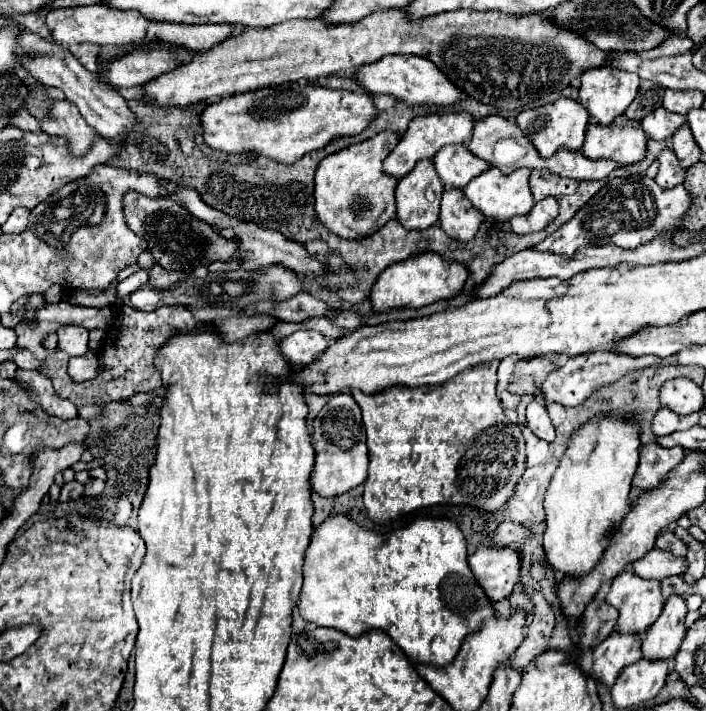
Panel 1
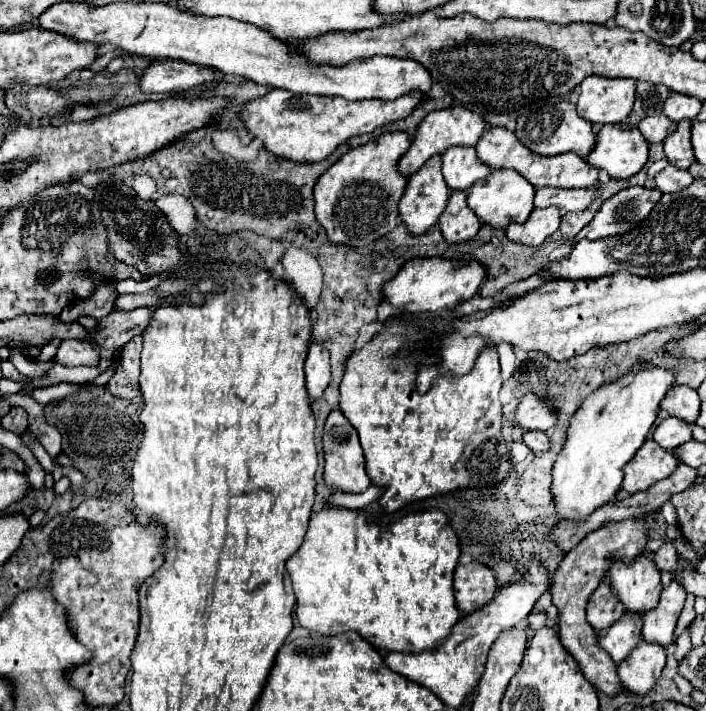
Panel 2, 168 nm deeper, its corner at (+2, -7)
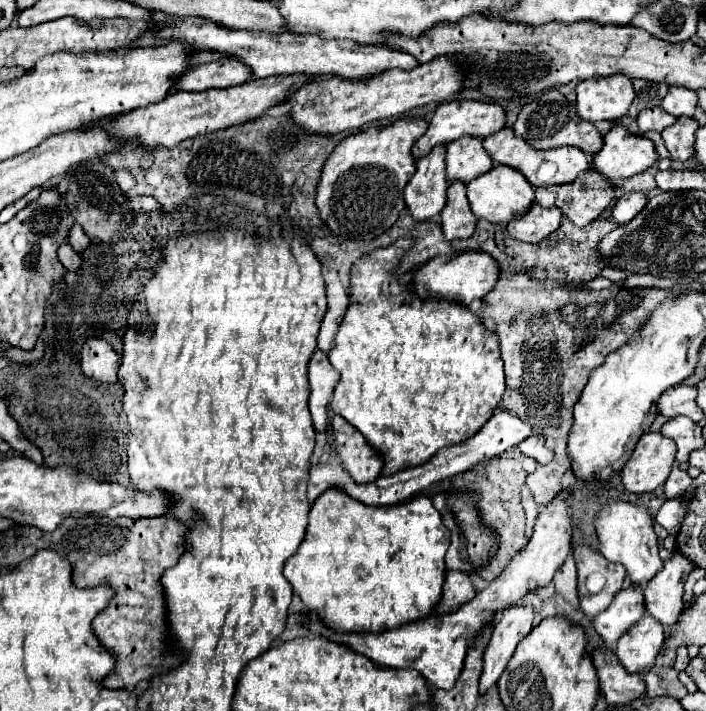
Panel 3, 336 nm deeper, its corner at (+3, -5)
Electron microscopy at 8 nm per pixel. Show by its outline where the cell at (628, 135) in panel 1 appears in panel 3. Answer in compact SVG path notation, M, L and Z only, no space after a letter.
M614 125L604 135L604 147L594 155L594 167L608 179L624 179L646 171L658 159L656 147L642 135L628 133L622 125Z

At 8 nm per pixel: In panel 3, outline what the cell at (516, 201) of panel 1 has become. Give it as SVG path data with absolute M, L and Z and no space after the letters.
M506 165L492 167L486 175L468 183L468 201L470 209L478 219L486 219L492 223L508 223L510 219L524 215L534 203L534 187L526 183L526 177L520 171L514 171Z

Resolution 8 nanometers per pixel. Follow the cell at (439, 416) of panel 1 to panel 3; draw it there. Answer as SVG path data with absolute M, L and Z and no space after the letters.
M404 237L398 239L396 243L392 243L390 247L372 251L370 255L364 255L362 259L356 259L350 271L350 305L346 309L346 315L342 317L340 325L338 325L338 333L334 337L334 347L328 351L328 361L334 365L334 369L340 371L340 381L338 387L334 391L330 409L338 415L342 415L348 423L352 423L366 439L368 443L378 449L382 453L384 459L384 469L382 475L392 475L396 471L408 469L408 467L416 467L426 463L438 449L442 447L450 447L456 443L466 441L468 437L472 437L494 413L494 409L498 407L504 387L506 387L506 379L504 379L504 367L502 367L502 359L500 359L500 343L498 343L498 335L490 329L484 327L484 323L480 321L478 315L474 315L466 305L450 301L450 299L422 299L414 293L410 283L400 283L400 279L396 277L396 269L402 261L402 257L412 249L414 239Z

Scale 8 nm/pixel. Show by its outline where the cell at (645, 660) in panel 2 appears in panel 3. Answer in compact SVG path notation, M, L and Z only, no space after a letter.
M650 615L642 621L634 623L622 639L618 639L616 655L626 671L642 673L642 669L650 669L662 651L664 645L664 627L662 623L654 623Z

